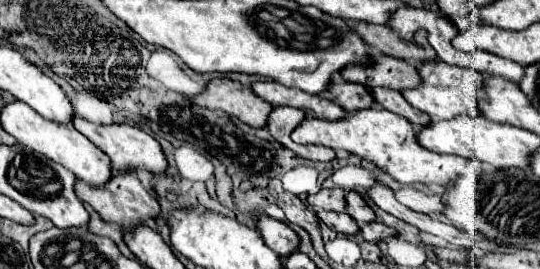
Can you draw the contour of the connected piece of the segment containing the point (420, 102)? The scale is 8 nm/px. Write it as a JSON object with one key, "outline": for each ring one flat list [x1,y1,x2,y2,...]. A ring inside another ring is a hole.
{"outline":[[428,61,418,67,420,77,424,77,424,85,420,89,406,89,404,97,420,111,428,113,432,119,452,119,458,115,474,115,480,117,480,107,478,101,484,99,484,77,476,71,462,69,462,67,452,67,442,61]]}

